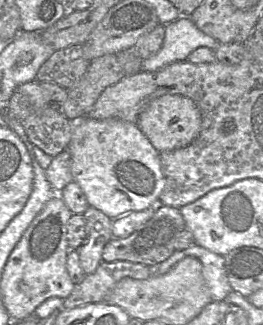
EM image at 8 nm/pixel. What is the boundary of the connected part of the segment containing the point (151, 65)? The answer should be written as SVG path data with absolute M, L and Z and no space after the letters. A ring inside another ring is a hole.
M181 16L173 22L165 25L165 36L162 47L158 53L146 60L143 60L141 71L154 72L163 67L178 61L186 61L189 54L198 47L207 47L215 51L220 43L213 37L201 31L189 16Z

